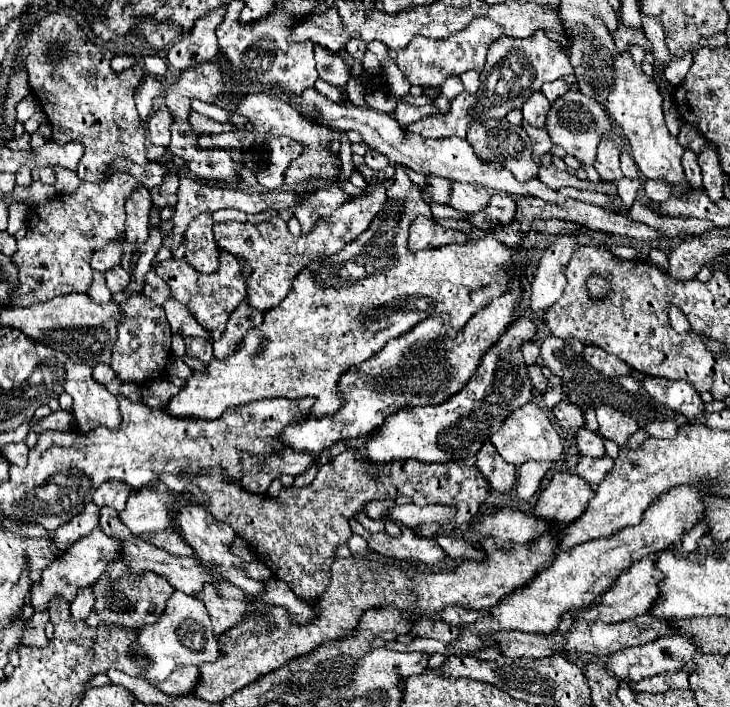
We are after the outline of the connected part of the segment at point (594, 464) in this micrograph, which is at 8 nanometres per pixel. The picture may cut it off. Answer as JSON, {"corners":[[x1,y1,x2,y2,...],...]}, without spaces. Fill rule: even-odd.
{"corners":[[605,453,603,457,595,457,595,459,583,457,583,459,579,461,579,465,577,465,575,471,577,471,581,477,585,477,591,485,599,485,611,469,613,469,613,459]]}

